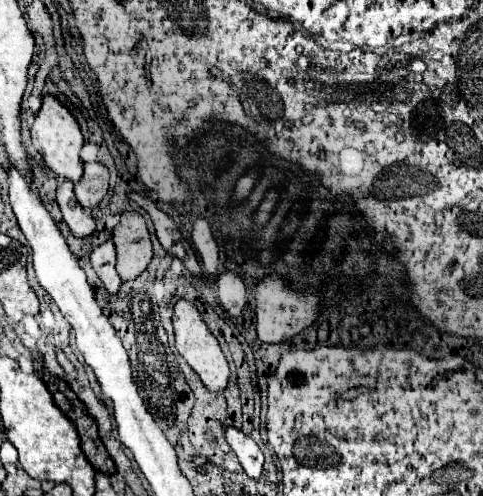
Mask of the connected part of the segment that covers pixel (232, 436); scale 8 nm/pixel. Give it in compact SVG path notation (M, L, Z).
M227 427L225 429L225 439L227 443L231 445L231 449L235 451L243 471L257 479L261 477L261 471L263 471L263 451L259 449L259 445L247 437L241 429L235 429L235 427Z

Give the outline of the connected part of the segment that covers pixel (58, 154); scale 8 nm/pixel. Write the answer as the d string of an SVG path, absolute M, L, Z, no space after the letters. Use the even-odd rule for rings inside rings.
M51 95L43 97L43 105L35 117L35 123L31 127L31 139L35 149L43 155L43 163L59 177L77 183L83 175L83 163L79 159L79 151L83 147L83 135L75 121L75 117Z

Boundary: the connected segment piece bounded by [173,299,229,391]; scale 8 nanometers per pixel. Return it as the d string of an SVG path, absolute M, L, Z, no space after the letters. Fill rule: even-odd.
M185 299L175 303L175 311L173 311L173 331L175 331L175 347L179 351L179 355L187 361L187 365L199 375L199 379L203 381L203 385L209 391L223 391L227 387L229 381L229 365L227 359L217 343L217 339L211 335L211 331L207 329L207 325L201 321L201 315L197 311L197 307Z

